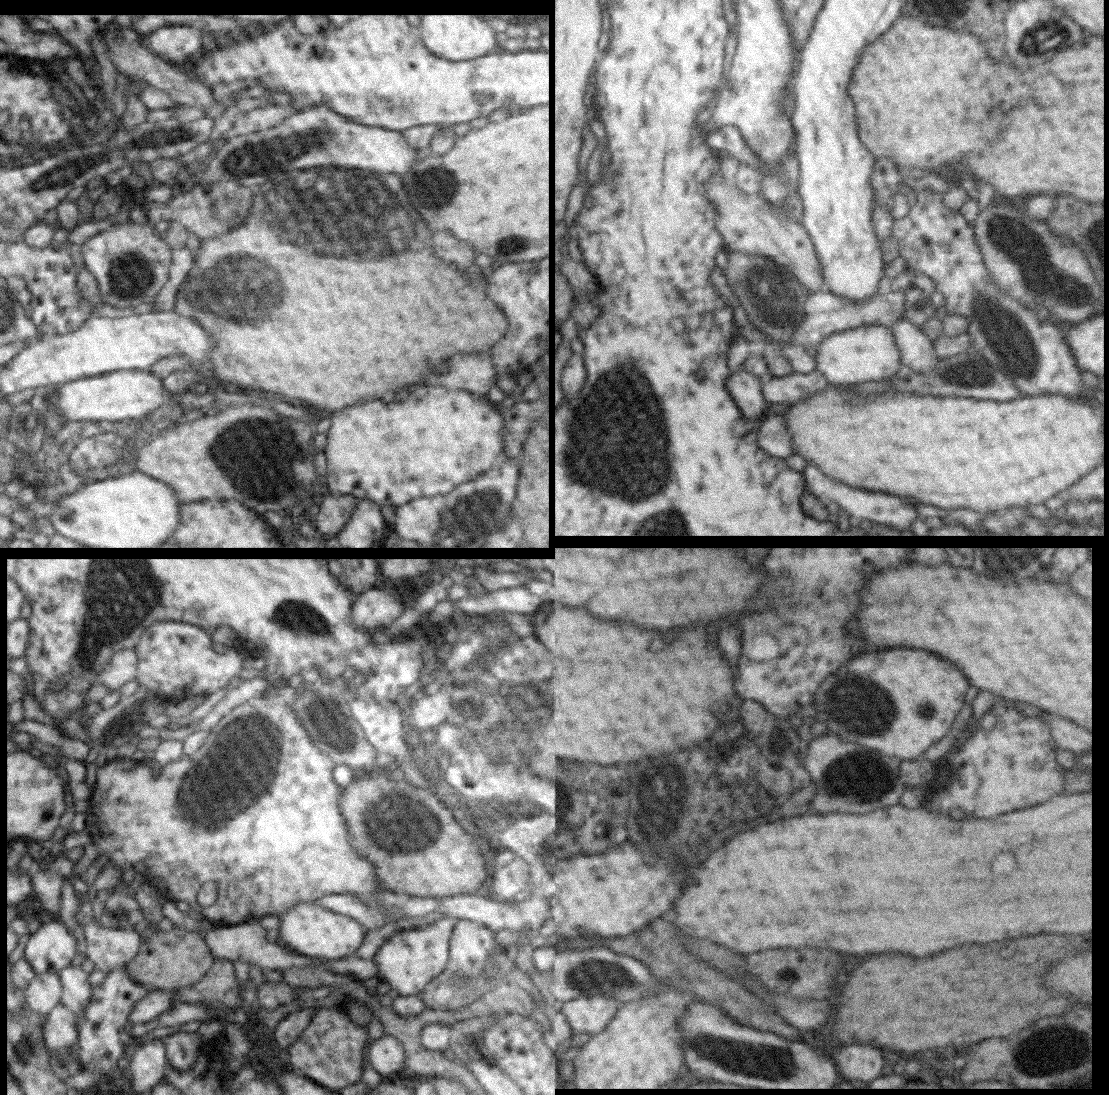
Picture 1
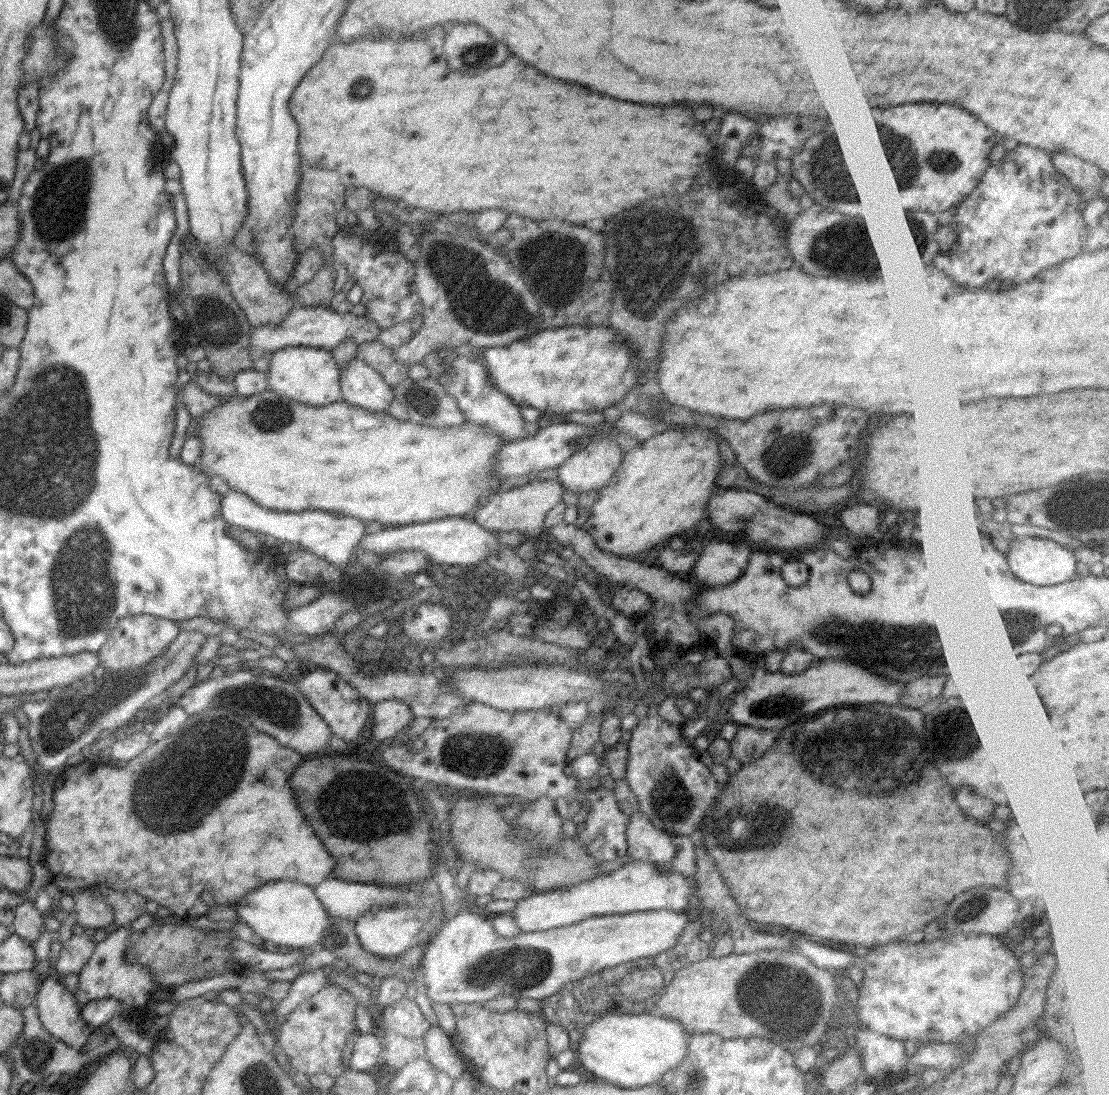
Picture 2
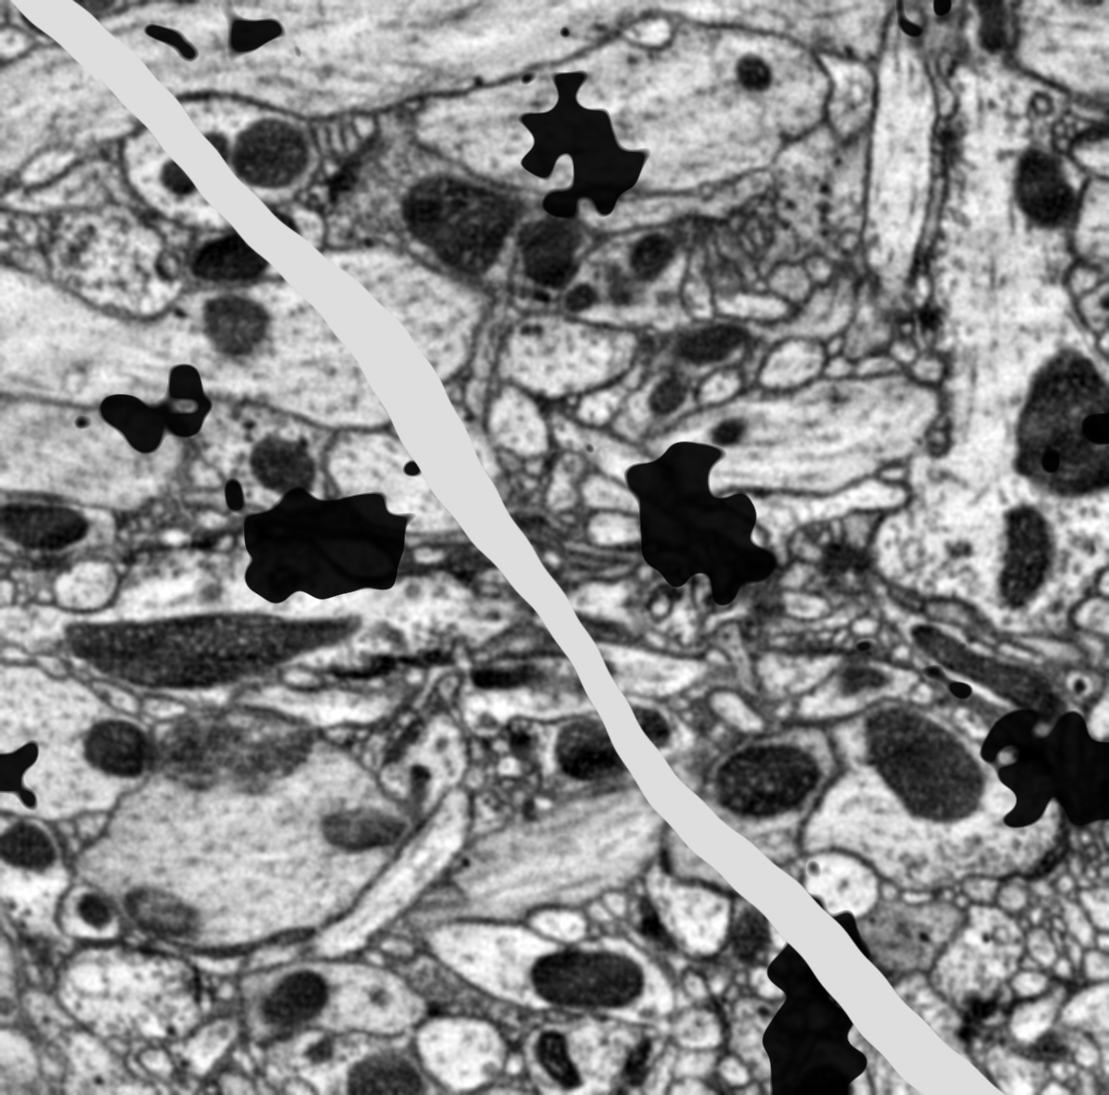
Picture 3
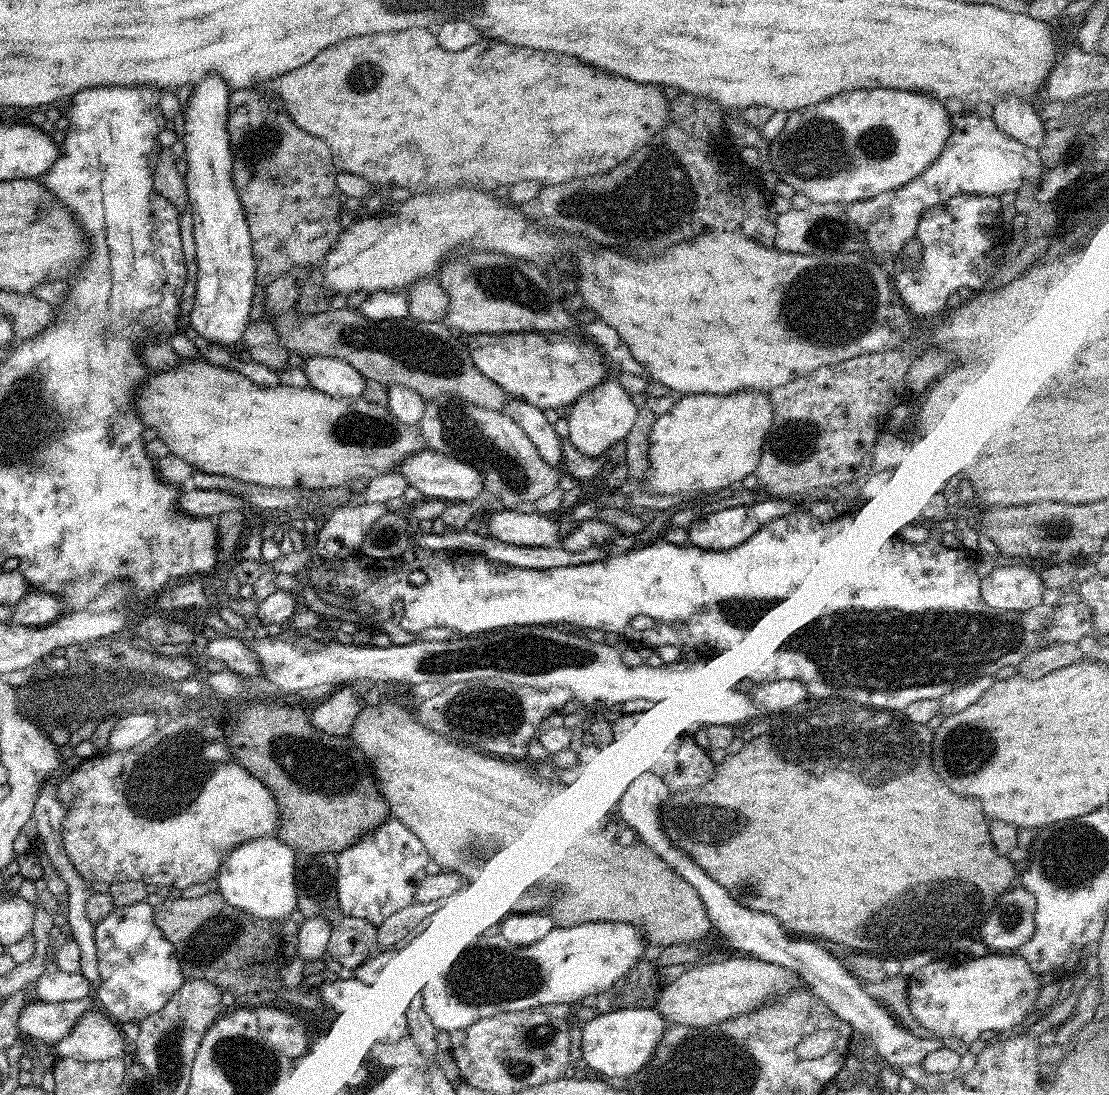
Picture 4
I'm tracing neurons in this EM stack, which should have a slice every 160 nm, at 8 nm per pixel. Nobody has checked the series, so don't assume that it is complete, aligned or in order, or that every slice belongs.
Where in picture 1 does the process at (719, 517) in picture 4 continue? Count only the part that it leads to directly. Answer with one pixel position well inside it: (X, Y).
(174, 44)

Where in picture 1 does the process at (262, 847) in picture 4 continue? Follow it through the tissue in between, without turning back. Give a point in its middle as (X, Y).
(312, 932)

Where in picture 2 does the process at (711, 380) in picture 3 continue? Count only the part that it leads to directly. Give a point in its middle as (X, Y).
(359, 385)

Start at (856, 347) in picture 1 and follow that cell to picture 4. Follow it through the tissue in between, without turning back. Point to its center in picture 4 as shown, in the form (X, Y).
(329, 376)

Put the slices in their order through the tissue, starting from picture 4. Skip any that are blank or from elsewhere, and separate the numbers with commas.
4, 3, 2, 1

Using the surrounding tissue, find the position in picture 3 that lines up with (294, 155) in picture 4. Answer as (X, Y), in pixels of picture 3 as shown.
(820, 152)

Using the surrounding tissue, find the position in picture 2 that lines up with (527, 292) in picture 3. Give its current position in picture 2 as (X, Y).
(582, 315)

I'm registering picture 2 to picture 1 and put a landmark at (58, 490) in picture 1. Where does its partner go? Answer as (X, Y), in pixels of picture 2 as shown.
(600, 1028)

